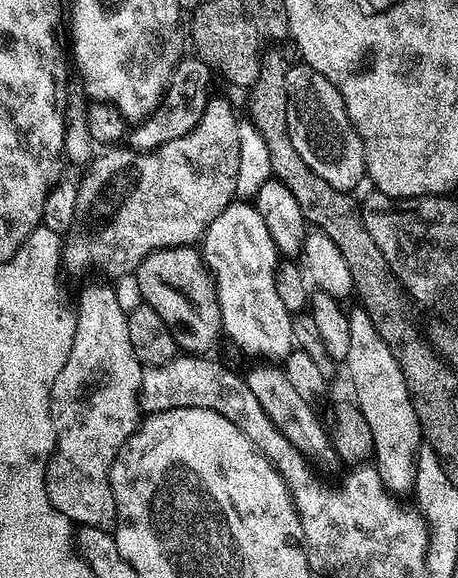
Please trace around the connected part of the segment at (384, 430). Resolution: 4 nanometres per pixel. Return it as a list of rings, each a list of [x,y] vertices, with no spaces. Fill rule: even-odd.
[[[353,306],[354,308],[348,310],[350,352],[346,352],[342,362],[343,365],[348,365],[348,378],[352,381],[353,392],[356,393],[356,407],[360,409],[362,416],[366,416],[366,424],[370,424],[374,465],[388,490],[411,491],[416,476],[414,459],[420,446],[422,450],[422,435],[410,392],[406,388],[406,376],[402,376],[402,368],[398,368],[398,360],[394,360],[394,352],[390,352],[386,340],[378,336],[374,320],[370,320],[363,306]]]

